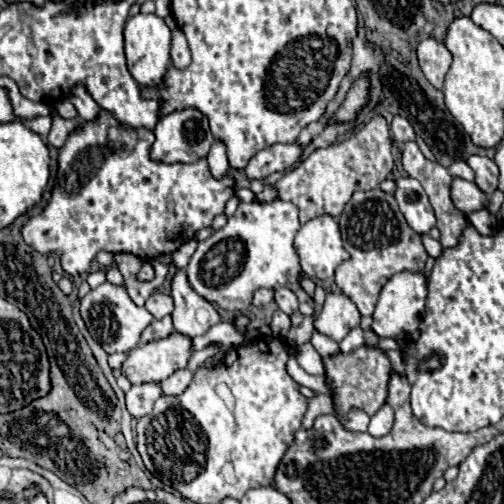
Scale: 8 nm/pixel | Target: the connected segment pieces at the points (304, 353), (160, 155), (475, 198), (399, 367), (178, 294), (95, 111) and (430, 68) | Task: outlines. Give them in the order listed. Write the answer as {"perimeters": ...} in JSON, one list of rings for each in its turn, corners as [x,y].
{"perimeters":[[[[310,342],[302,344],[296,348],[296,358],[298,358],[298,364],[312,376],[322,376],[324,374],[324,366],[322,366],[322,358],[320,354],[312,348]]],[[[188,108],[184,112],[172,112],[172,114],[160,118],[154,128],[154,136],[156,136],[156,140],[150,148],[150,158],[154,162],[162,162],[162,164],[198,162],[200,158],[208,156],[208,150],[214,144],[214,138],[208,128],[208,118],[200,116],[200,112],[196,112],[194,108]]],[[[452,178],[450,196],[452,196],[452,202],[456,204],[456,208],[464,214],[468,214],[472,210],[480,210],[486,200],[486,194],[480,192],[480,188],[474,182],[466,182],[462,178]]],[[[389,350],[387,351],[387,354],[391,362],[392,371],[403,375],[405,370],[405,362],[402,353],[398,350]]],[[[176,268],[172,278],[172,298],[174,298],[174,328],[190,338],[204,334],[210,326],[222,322],[218,310],[198,296],[188,284],[188,276],[182,268]]],[[[76,88],[76,92],[72,92],[70,96],[70,102],[74,104],[82,120],[94,122],[100,116],[100,106],[92,100],[92,96],[88,96],[88,92],[84,92],[84,88]]],[[[426,38],[418,44],[418,64],[426,76],[426,80],[442,90],[444,86],[444,78],[446,78],[446,72],[452,64],[452,54],[446,50],[446,46],[434,38]]]]}

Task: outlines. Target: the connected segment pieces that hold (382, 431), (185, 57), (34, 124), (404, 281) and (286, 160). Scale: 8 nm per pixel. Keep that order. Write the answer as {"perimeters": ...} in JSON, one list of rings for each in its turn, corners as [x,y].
{"perimeters":[[[[384,404],[384,408],[380,408],[372,418],[370,418],[370,426],[368,426],[368,434],[372,436],[386,436],[390,432],[394,424],[394,412],[388,404]]],[[[174,30],[172,32],[172,48],[170,48],[170,58],[172,58],[172,64],[176,68],[186,68],[190,64],[190,52],[188,52],[188,44],[186,44],[186,38],[182,34],[182,30]]],[[[40,116],[40,120],[24,120],[24,124],[28,124],[32,130],[36,130],[40,134],[48,134],[50,126],[52,126],[52,118],[50,116]]],[[[424,270],[420,272],[398,272],[394,274],[386,286],[380,292],[376,310],[374,310],[374,324],[372,330],[380,336],[380,338],[394,338],[394,336],[404,336],[410,334],[418,328],[422,316],[424,316],[424,306],[426,306],[426,298],[428,298],[428,276],[424,274]]],[[[274,144],[266,150],[260,150],[246,166],[246,176],[250,180],[264,180],[274,172],[284,172],[290,168],[302,154],[298,144]]]]}

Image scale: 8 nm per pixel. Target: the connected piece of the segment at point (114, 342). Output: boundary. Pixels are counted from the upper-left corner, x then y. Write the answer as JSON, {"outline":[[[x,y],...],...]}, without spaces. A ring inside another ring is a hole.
{"outline":[[[108,280],[104,284],[100,284],[98,288],[90,290],[82,300],[80,300],[80,314],[82,320],[86,322],[88,332],[92,334],[92,338],[108,352],[128,352],[132,350],[138,340],[142,330],[154,320],[154,316],[146,310],[146,308],[138,308],[130,296],[126,294],[126,290],[122,286],[110,284]]]}

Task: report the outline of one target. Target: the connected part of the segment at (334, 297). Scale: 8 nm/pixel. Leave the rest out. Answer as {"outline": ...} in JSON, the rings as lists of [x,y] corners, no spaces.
{"outline":[[[340,290],[328,292],[324,308],[314,322],[314,328],[340,342],[354,326],[360,326],[360,312],[356,304],[352,304],[352,300]]]}

